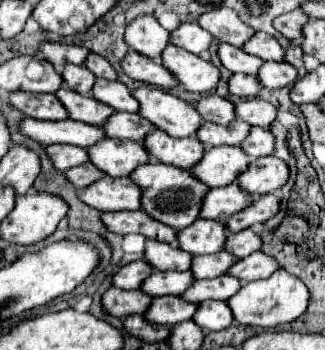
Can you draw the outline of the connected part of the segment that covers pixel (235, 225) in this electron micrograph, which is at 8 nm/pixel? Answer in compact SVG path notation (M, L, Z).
M263 194L257 196L257 200L247 210L241 210L239 214L231 216L225 224L229 226L231 232L241 232L245 228L251 228L253 224L267 222L279 212L281 212L281 198L277 194Z

